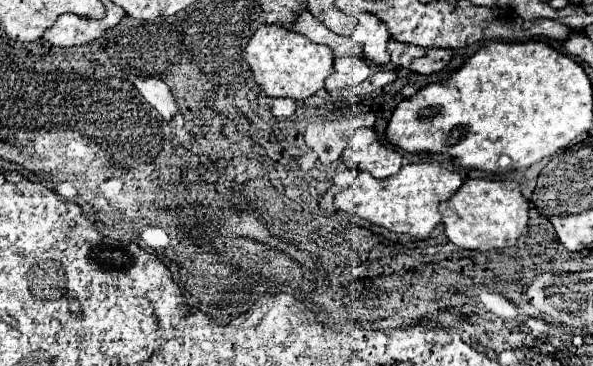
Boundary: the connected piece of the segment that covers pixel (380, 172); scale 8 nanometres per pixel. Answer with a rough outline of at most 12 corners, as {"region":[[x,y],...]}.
{"region":[[356,129],[342,161],[386,179],[402,155],[378,143],[374,129]]}

